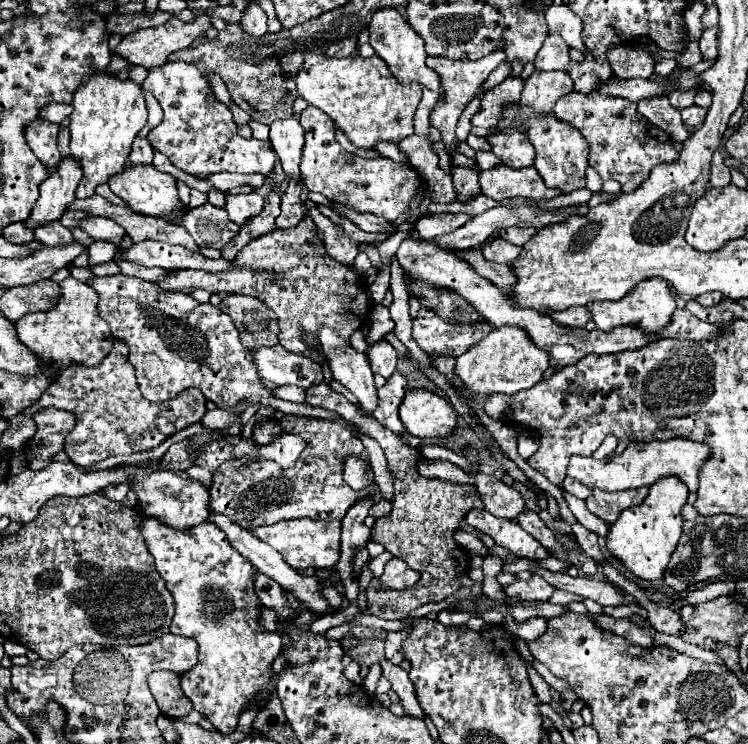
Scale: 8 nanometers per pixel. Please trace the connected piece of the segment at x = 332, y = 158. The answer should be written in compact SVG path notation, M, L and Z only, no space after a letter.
M307 106L301 116L301 126L305 130L305 146L301 160L301 180L311 192L321 192L333 202L349 204L359 212L371 212L387 220L395 220L407 212L411 196L415 196L421 186L419 174L413 174L411 166L401 166L389 158L367 160L357 154L345 152L335 140L335 124L325 116L325 112Z

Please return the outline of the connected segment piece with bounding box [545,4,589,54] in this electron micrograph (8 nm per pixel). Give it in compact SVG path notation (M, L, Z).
M551 4L545 10L545 20L547 20L547 26L549 26L549 34L561 36L569 48L577 48L583 54L589 52L587 46L581 40L581 32L583 32L581 18L577 14L573 14L569 6Z

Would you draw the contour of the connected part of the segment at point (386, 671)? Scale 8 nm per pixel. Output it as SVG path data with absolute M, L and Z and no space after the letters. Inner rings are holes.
M383 658L379 664L381 664L381 668L383 668L383 676L393 684L393 690L395 690L397 696L401 698L401 706L405 708L405 712L407 712L409 716L423 718L425 712L423 712L421 706L417 704L415 688L413 688L413 682L409 680L407 672L405 672L403 668L399 668L397 664L393 664L389 658Z

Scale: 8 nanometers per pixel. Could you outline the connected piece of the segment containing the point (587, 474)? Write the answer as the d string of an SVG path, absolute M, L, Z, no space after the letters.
M673 438L665 442L631 442L621 454L615 454L611 460L601 458L595 460L591 456L571 456L567 466L567 476L579 480L587 488L601 488L601 490L633 490L641 486L651 486L663 476L679 476L687 486L689 492L697 492L697 472L701 464L709 458L709 448L701 442Z

